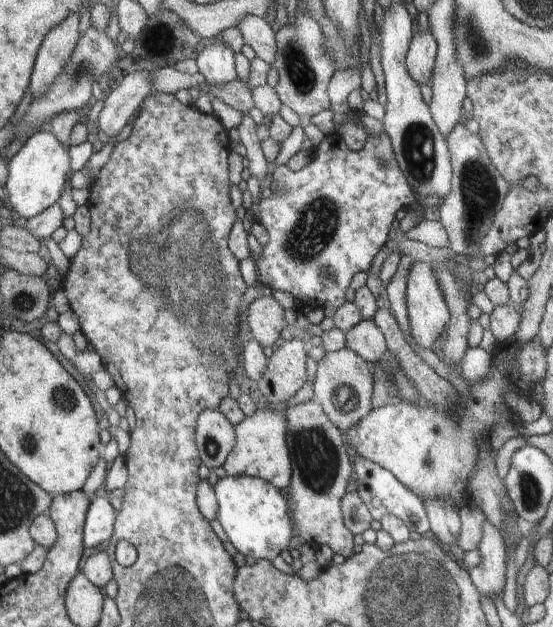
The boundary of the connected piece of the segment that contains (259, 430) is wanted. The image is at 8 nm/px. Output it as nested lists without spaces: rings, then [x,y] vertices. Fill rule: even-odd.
[[[306,382],[304,386],[286,404],[279,407],[272,407],[269,410],[257,410],[235,426],[236,444],[228,453],[223,464],[228,476],[249,476],[258,477],[270,482],[285,493],[291,483],[291,462],[286,446],[286,409],[292,408],[294,404],[304,404],[313,400],[313,384]]]

